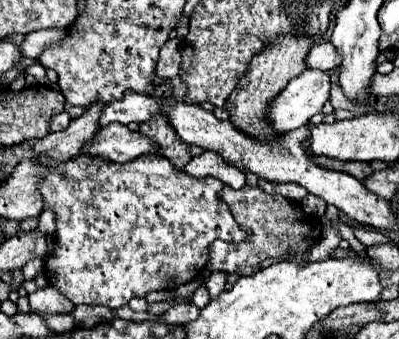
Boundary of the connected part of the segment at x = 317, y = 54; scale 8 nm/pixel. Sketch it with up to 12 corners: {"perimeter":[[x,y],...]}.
{"perimeter":[[316,42],[306,58],[308,68],[332,70],[340,54],[330,42]]}

